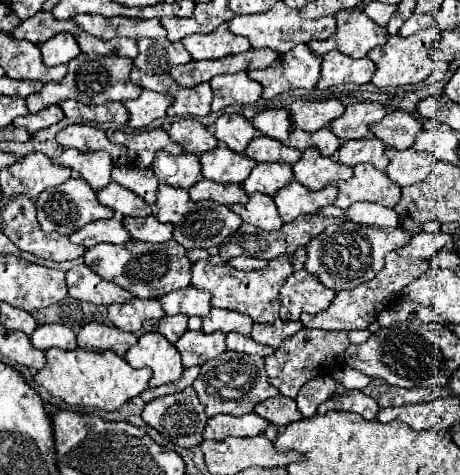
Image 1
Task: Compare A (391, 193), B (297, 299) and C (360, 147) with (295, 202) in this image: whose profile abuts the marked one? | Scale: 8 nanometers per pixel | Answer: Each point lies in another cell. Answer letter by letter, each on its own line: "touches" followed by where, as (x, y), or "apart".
A: touches (337, 194)
B: apart
C: apart

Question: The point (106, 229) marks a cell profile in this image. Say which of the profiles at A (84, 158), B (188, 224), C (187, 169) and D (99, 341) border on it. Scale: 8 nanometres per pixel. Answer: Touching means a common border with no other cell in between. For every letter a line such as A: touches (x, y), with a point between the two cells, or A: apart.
A: apart
B: apart
C: apart
D: apart

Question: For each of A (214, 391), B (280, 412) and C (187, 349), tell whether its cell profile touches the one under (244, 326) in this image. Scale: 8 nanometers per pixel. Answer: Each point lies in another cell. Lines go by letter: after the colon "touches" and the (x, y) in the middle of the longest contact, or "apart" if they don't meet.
A: apart
B: apart
C: touches (213, 332)

